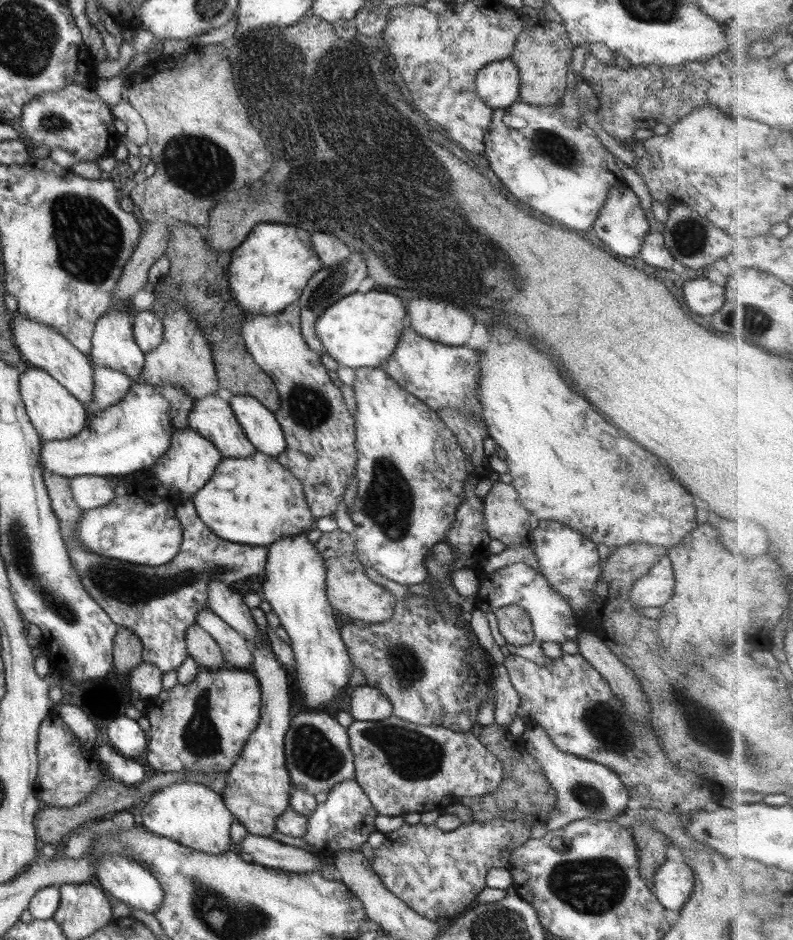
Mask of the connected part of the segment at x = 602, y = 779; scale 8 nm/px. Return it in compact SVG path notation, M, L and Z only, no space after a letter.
M526 718L522 738L523 742L526 742L526 750L542 767L543 774L557 794L555 812L550 812L545 824L547 830L560 829L565 824L581 818L610 821L628 808L629 792L618 774L607 766L562 752L532 718Z

